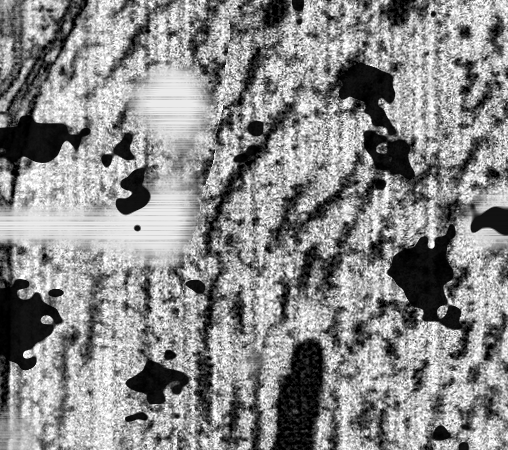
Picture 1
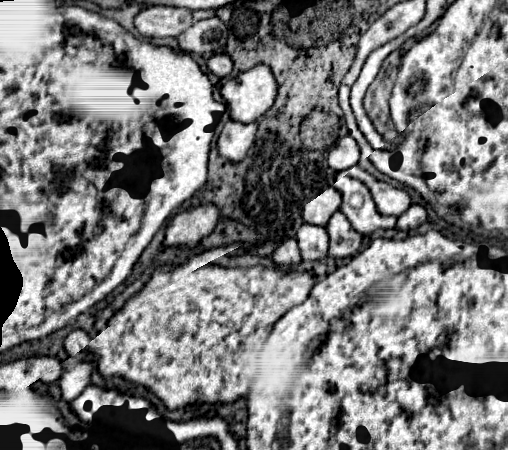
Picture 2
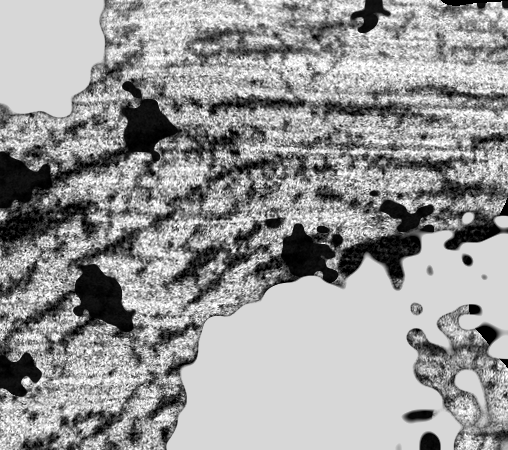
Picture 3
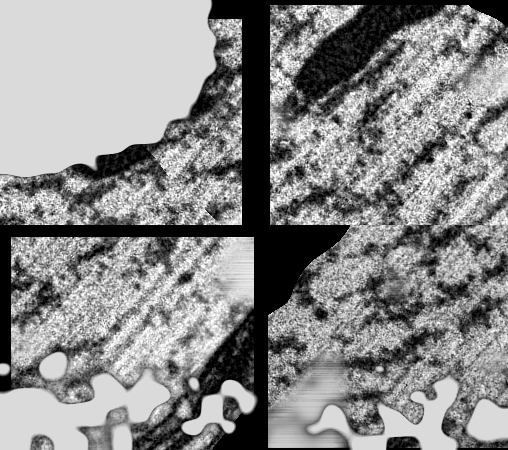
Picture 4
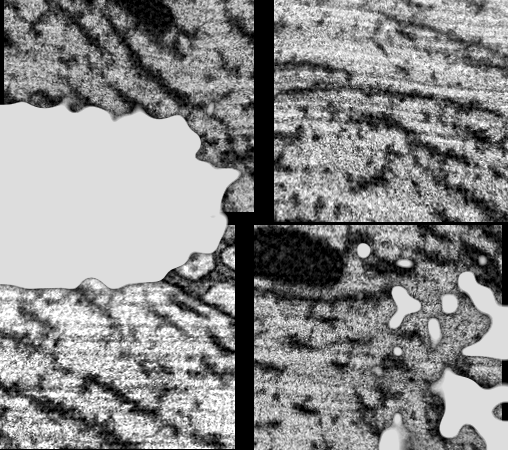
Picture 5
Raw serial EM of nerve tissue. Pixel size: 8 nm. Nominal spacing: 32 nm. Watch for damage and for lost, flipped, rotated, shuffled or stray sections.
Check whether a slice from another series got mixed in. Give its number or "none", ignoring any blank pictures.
2

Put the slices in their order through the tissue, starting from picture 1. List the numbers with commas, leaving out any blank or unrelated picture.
1, 3, 5, 4

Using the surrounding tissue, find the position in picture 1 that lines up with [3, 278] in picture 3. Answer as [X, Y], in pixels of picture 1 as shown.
[327, 7]

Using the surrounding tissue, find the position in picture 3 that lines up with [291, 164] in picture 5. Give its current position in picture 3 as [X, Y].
[435, 192]

